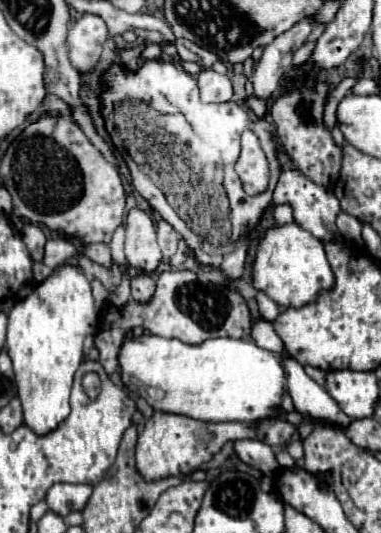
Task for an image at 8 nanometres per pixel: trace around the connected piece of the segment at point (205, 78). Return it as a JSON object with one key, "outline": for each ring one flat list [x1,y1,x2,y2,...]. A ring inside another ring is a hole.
{"outline":[[202,69,196,79,204,103,224,103,232,99,232,83,226,75,216,73,214,69]]}

